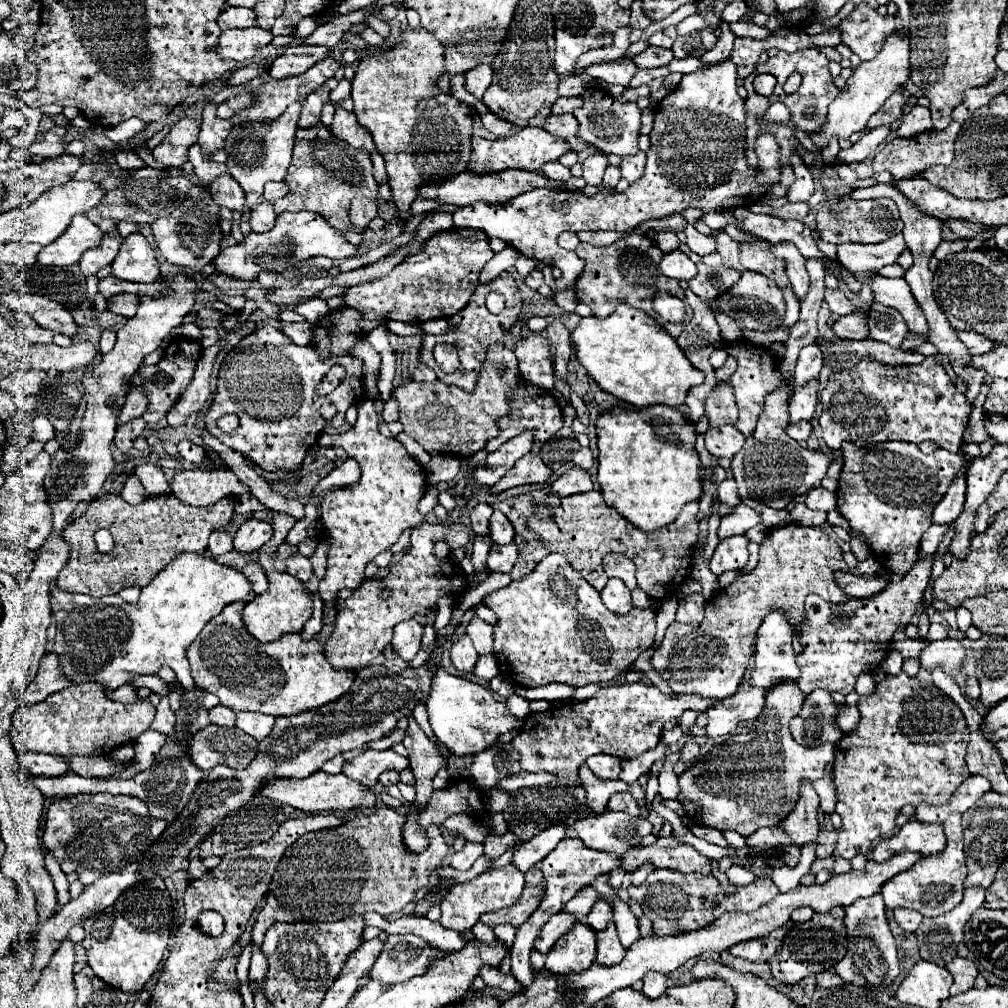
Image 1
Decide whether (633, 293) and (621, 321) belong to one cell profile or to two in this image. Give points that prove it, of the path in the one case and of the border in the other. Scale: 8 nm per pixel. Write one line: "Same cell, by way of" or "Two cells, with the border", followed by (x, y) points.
Two cells, with the border (595, 315), (598, 318), (607, 318), (613, 315), (620, 304), (627, 304), (632, 306), (632, 308), (646, 312), (653, 319)

